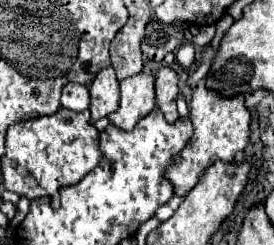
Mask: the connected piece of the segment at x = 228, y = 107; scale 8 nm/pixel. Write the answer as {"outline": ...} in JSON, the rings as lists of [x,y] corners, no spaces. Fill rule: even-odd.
{"outline":[[[201,80],[193,92],[189,114],[195,126],[195,134],[185,150],[173,160],[171,168],[167,168],[167,178],[175,186],[175,196],[185,196],[201,180],[203,170],[215,160],[231,162],[235,154],[247,146],[251,132],[251,112],[245,106],[245,96],[219,96],[219,92],[211,92],[205,86],[205,80]]]}

